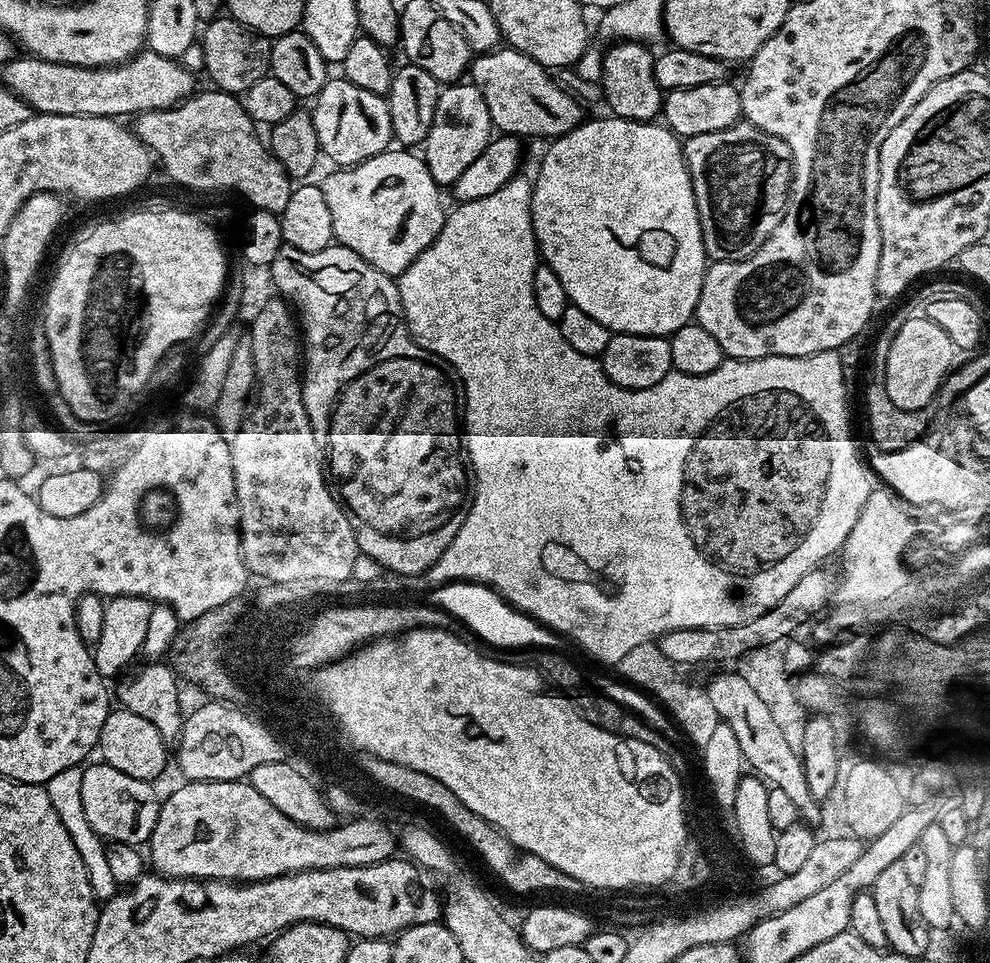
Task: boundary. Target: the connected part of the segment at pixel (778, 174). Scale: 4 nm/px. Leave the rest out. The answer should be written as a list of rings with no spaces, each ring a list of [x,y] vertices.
[[[747,122],[714,134],[694,134],[682,144],[698,206],[705,253],[713,261],[744,260],[774,234],[792,189],[790,146]]]

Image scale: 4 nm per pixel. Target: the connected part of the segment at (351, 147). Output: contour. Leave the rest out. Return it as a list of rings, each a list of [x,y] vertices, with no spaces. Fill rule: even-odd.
[[[330,78],[314,97],[313,104],[316,105],[311,105],[310,111],[314,130],[318,134],[320,151],[325,157],[329,156],[333,160],[333,165],[361,164],[380,152],[389,151],[394,137],[385,97],[370,94],[370,90],[362,90],[362,86],[354,86],[354,82],[349,80]]]

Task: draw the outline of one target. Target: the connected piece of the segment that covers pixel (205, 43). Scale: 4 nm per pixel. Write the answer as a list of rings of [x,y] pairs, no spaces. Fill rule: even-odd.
[[[223,15],[203,25],[198,42],[204,51],[204,72],[219,91],[242,94],[269,71],[270,40],[232,19],[231,15]]]

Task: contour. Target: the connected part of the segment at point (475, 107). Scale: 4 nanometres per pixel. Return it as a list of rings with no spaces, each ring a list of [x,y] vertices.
[[[457,82],[447,85],[438,98],[430,134],[422,145],[422,159],[434,182],[441,186],[452,186],[474,158],[478,158],[482,150],[486,150],[488,141],[493,136],[494,129],[490,110],[486,110],[486,98],[482,98],[475,84]]]

